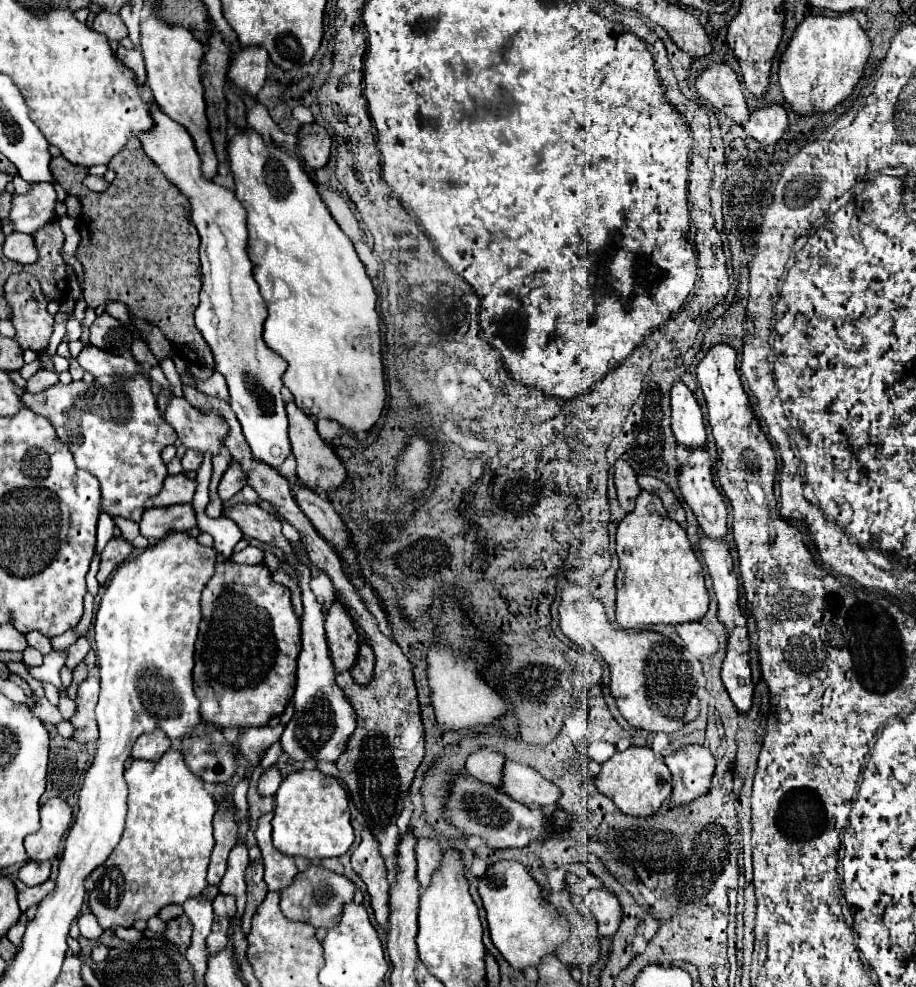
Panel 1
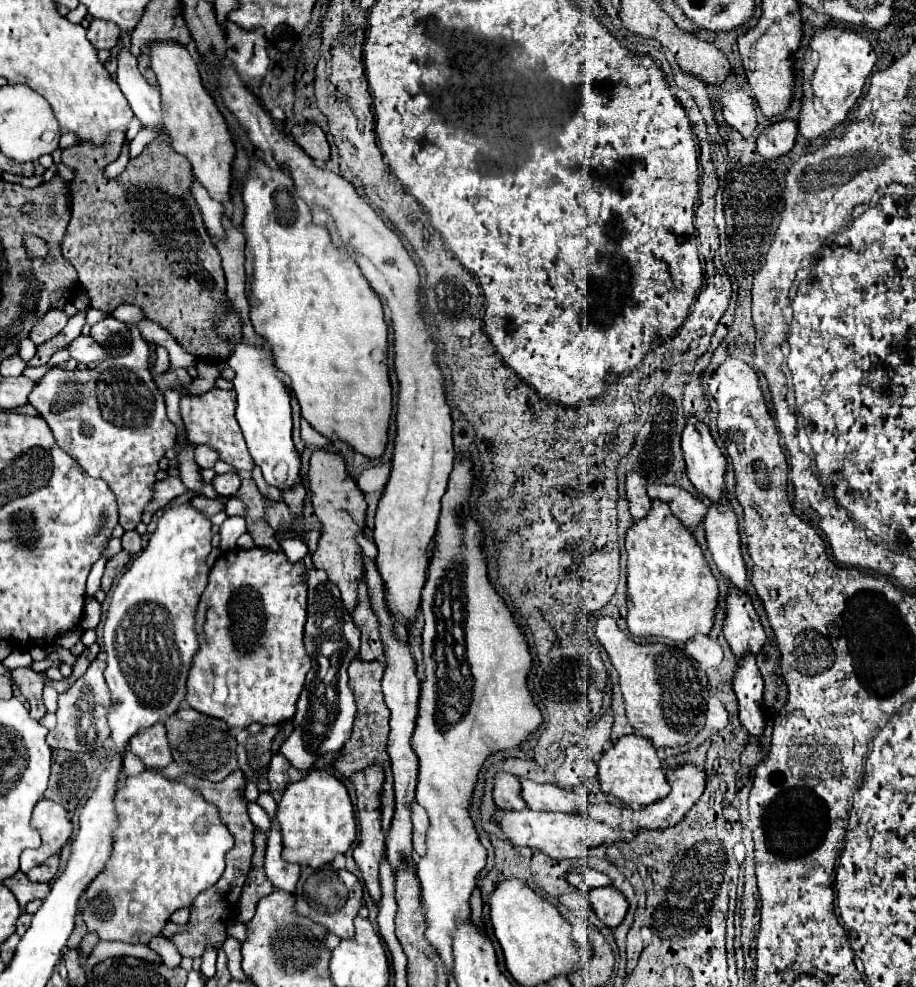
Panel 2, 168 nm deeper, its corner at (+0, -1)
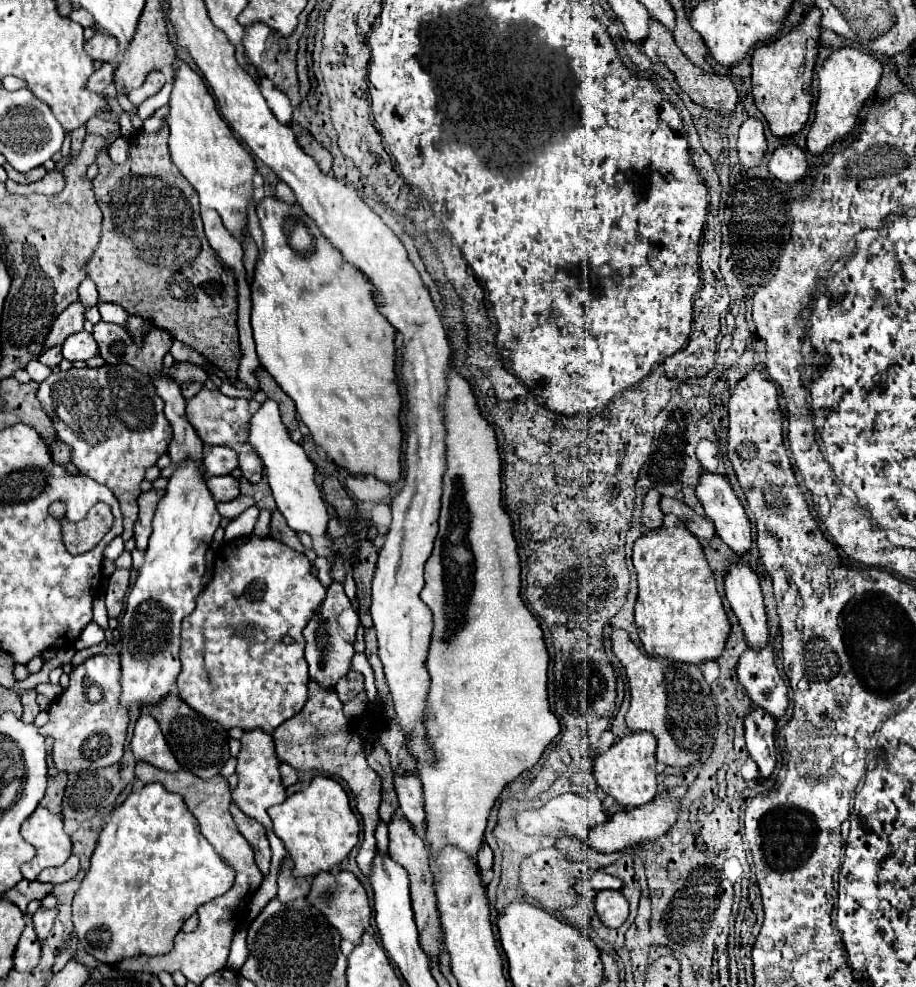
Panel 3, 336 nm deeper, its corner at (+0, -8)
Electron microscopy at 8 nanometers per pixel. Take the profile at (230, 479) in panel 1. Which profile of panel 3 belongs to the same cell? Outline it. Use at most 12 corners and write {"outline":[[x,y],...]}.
{"outline":[[233,475],[209,477],[215,501],[231,501],[239,495]]}

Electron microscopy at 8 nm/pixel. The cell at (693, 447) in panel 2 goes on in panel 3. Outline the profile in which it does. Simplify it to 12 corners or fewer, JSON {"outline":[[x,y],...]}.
{"outline":[[703,471],[697,497],[739,557],[751,523],[727,479]]}

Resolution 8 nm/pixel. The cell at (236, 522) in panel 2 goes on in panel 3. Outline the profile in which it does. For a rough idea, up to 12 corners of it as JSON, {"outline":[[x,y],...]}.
{"outline":[[257,507],[243,511],[225,527],[225,541],[251,535]]}

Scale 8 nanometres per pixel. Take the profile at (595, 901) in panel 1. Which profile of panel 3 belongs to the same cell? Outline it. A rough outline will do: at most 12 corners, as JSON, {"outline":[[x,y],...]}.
{"outline":[[599,891],[595,911],[603,925],[621,927],[629,903],[621,891]]}

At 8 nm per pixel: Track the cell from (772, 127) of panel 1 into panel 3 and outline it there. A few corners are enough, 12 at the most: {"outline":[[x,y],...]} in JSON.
{"outline":[[797,145],[773,151],[769,171],[783,183],[799,183],[807,173]]}

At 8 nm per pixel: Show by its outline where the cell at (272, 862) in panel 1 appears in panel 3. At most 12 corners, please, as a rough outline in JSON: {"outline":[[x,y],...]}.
{"outline":[[283,861],[277,899],[283,903],[307,897],[311,883],[291,875],[293,861]]}

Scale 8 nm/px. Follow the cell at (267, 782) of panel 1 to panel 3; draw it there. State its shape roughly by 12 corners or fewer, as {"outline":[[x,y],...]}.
{"outline":[[281,765],[283,785],[297,783],[299,771],[291,765]]}

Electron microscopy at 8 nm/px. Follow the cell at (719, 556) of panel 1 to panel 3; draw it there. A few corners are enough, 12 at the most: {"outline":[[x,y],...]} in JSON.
{"outline":[[769,647],[747,649],[737,675],[773,719],[785,715],[787,685]]}

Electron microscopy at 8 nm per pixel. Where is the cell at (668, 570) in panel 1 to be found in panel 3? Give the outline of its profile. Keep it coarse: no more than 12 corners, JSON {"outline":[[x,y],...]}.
{"outline":[[675,515],[633,545],[651,657],[701,665],[731,623]]}

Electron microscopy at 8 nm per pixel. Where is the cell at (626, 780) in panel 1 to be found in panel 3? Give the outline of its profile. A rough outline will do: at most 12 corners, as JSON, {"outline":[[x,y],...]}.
{"outline":[[619,739],[593,763],[599,787],[621,805],[655,797],[657,739]]}

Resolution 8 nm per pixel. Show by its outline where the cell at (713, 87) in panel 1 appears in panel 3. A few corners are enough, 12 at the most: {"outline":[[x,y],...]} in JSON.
{"outline":[[763,123],[741,125],[737,151],[745,167],[761,165],[767,141]]}

